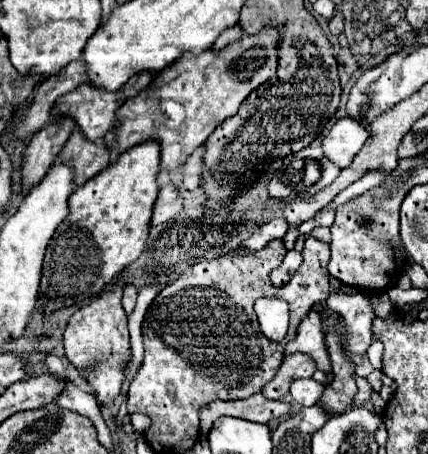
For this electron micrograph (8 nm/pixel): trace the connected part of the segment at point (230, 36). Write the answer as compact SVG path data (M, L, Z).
M237 23L237 25L233 25L233 27L225 29L225 31L217 37L217 41L215 41L215 45L211 47L211 51L221 51L221 49L225 49L227 45L231 45L231 43L239 41L241 37L243 37L243 29L241 29L241 25Z

